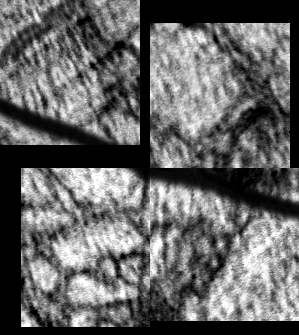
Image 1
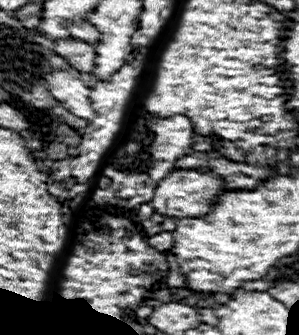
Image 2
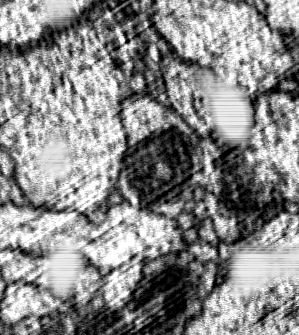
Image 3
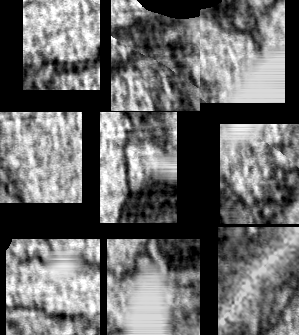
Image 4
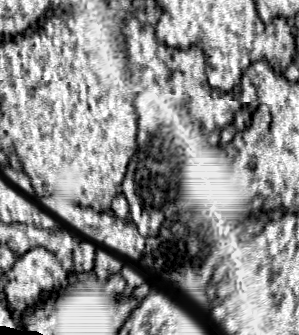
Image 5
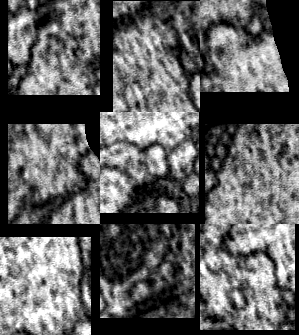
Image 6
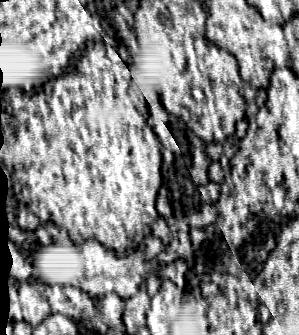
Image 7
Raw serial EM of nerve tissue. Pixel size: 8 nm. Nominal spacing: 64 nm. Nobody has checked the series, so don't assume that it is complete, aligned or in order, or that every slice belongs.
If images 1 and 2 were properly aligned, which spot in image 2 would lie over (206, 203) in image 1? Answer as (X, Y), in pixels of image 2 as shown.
(82, 162)

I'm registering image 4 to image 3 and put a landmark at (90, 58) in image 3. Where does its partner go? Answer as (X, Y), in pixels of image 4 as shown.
(134, 105)

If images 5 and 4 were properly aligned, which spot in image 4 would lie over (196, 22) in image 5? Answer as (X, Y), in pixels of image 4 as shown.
(204, 55)

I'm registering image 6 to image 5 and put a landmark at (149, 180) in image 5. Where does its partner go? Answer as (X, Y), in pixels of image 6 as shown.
(109, 262)

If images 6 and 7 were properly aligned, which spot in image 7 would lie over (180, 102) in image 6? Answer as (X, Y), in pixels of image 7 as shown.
(141, 134)

